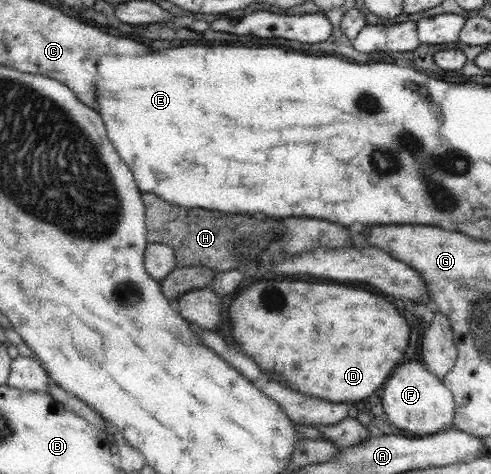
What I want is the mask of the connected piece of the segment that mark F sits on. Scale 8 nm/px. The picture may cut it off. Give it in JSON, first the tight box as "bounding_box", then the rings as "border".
{"bounding_box":[380,363,455,437],"border":[[[406,363],[396,368],[380,396],[390,423],[420,437],[442,432],[446,427],[451,429],[452,417],[455,417],[455,399],[452,399],[452,394],[450,388],[442,385],[439,376],[430,373],[425,365]]]}

